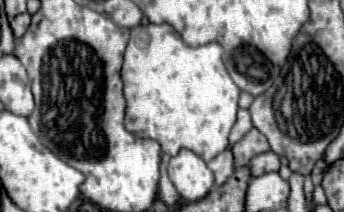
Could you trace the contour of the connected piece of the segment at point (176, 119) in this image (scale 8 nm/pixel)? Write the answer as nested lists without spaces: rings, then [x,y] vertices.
[[[147,24],[133,28],[121,70],[123,94],[127,102],[125,128],[135,136],[149,136],[157,140],[161,150],[169,156],[175,156],[181,148],[195,152],[205,162],[221,154],[229,146],[229,132],[237,118],[237,102],[241,92],[231,80],[221,56],[221,44],[211,42],[197,48],[187,46],[169,24]]]

